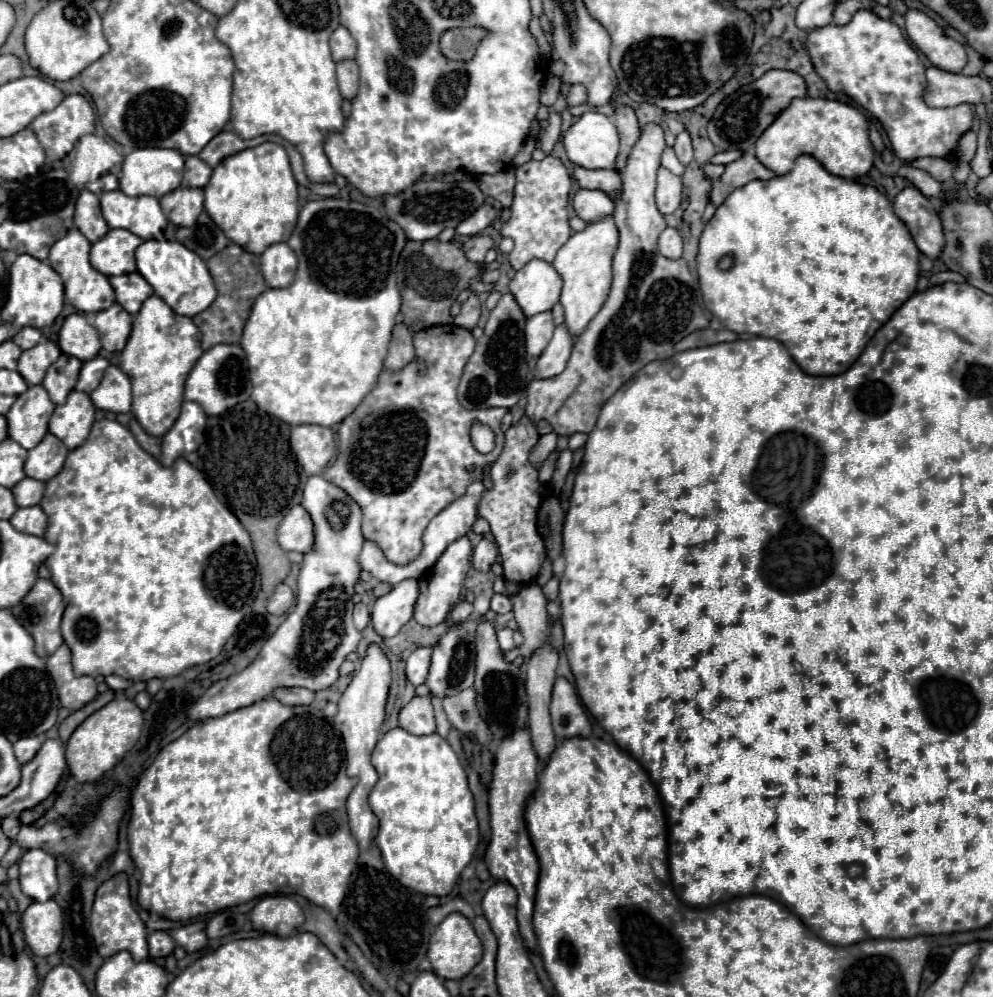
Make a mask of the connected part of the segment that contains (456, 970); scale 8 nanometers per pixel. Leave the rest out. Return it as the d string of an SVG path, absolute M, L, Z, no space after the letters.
M450 914L442 920L442 924L436 926L436 932L430 938L430 948L428 948L428 960L434 968L434 972L442 980L460 980L464 978L482 958L482 944L480 938L476 936L472 924L462 916L462 914Z

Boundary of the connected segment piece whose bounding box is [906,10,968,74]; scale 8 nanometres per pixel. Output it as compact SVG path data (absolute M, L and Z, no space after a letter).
M908 10L906 34L918 46L918 50L922 50L922 54L940 70L958 74L968 62L964 46L958 40L944 36L942 28L924 12Z

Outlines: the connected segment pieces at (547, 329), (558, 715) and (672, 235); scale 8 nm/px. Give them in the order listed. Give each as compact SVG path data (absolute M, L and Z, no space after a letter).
M542 312L526 322L524 338L526 338L526 354L528 356L540 356L542 350L548 346L550 338L554 332L554 322L552 322L552 312Z
M556 678L552 692L552 726L556 738L588 738L590 736L590 720L578 700L574 686L566 678Z
M666 228L658 238L658 250L670 260L682 258L682 236L676 228Z

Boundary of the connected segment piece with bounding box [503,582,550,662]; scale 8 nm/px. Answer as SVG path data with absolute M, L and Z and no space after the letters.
M530 582L520 586L518 594L512 596L512 606L514 606L514 616L520 628L520 634L524 636L522 646L503 653L505 660L514 661L517 656L522 656L528 660L536 650L544 648L548 644L548 610L546 610L546 598L542 594L542 588L538 582Z

